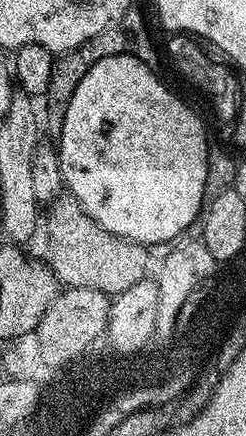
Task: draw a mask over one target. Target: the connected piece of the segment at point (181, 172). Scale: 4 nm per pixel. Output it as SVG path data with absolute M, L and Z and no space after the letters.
M111 55L109 58L95 62L85 72L81 83L77 84L76 91L73 92L72 99L69 100L68 110L65 111L64 125L57 136L59 166L66 192L74 197L77 204L84 209L85 215L94 223L99 224L111 235L119 236L120 239L131 241L135 245L168 244L182 238L186 234L183 232L194 221L196 224L200 220L207 197L206 171L209 141L207 141L206 131L203 130L203 121L177 94L170 93L163 86L163 81L157 73L154 68L147 66L141 59L129 55Z

